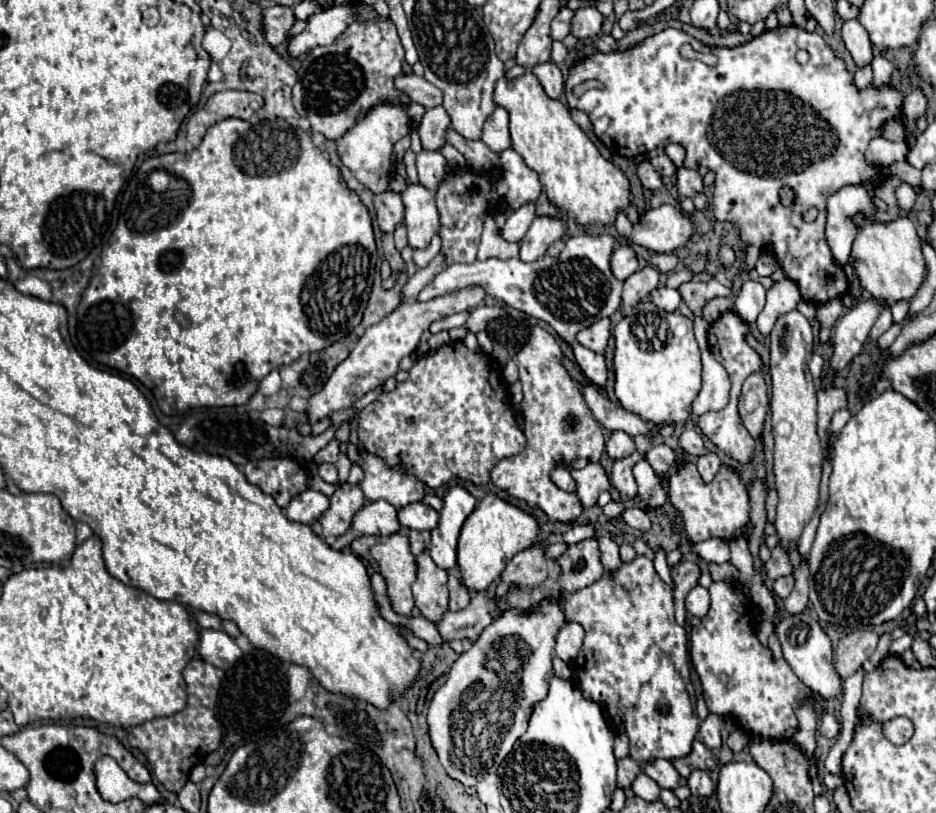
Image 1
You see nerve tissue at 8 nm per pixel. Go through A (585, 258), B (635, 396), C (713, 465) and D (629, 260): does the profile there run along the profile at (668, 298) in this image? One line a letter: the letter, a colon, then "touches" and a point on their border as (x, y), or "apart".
A: apart
B: touches (667, 311)
C: apart
D: apart

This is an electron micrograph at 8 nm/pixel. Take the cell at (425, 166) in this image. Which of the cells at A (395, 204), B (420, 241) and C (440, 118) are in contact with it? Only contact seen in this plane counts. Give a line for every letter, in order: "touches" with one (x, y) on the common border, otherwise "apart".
A: apart
B: touches (426, 188)
C: touches (431, 150)

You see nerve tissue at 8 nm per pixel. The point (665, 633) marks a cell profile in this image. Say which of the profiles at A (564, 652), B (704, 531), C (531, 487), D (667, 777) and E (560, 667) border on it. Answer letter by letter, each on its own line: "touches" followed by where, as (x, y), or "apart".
A: touches (583, 637)
B: apart
C: apart
D: touches (656, 759)
E: touches (572, 672)

